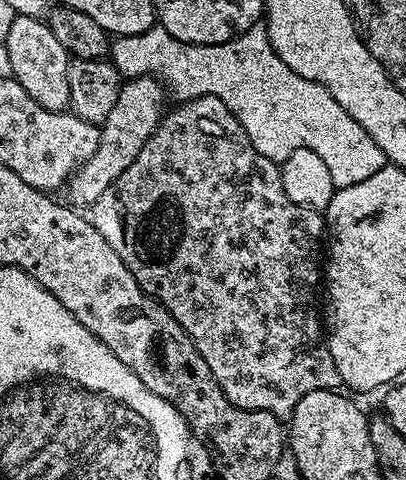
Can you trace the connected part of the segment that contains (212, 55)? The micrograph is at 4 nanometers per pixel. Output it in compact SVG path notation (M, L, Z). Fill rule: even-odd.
M156 24L143 34L118 35L110 43L109 58L124 79L144 76L158 78L169 91L170 97L171 94L175 97L176 103L188 102L191 98L201 96L221 99L229 112L237 116L241 128L245 128L253 148L257 148L261 156L269 156L269 160L281 164L294 150L302 146L317 152L317 156L321 156L321 160L329 167L329 176L333 176L336 188L361 184L361 180L369 180L373 172L381 172L381 168L388 165L385 152L377 148L373 136L369 136L369 132L365 132L365 128L361 128L361 124L357 124L357 120L353 120L353 116L349 116L349 112L345 112L345 108L337 104L337 100L325 87L313 80L297 76L297 72L293 72L289 64L285 64L285 60L277 56L277 52L273 52L266 25L250 26L244 34L239 34L228 42L212 46L194 46L169 36L163 26Z

